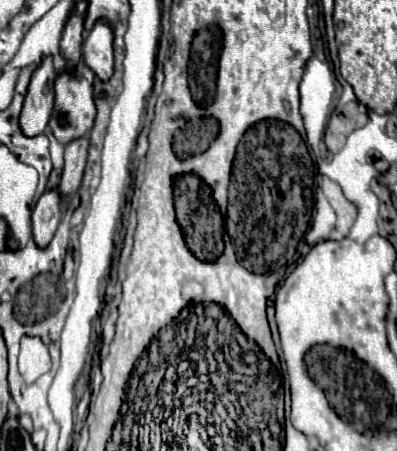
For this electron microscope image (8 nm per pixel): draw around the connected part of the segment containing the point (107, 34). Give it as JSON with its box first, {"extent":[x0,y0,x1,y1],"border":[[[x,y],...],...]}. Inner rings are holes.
{"extent":[83,19,113,81],"border":[[[99,19],[85,39],[83,59],[101,81],[113,75],[113,29],[105,19]]]}

